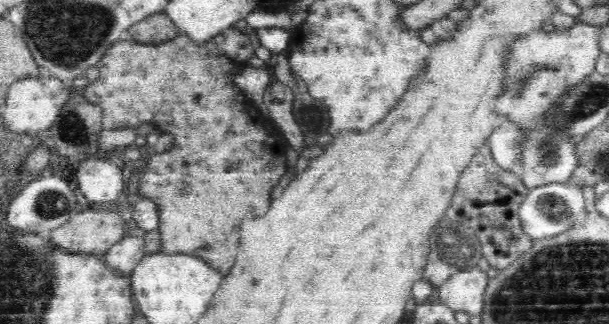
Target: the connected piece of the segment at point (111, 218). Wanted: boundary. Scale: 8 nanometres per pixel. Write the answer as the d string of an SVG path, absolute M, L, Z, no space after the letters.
M87 209L79 215L72 215L65 225L50 232L49 238L57 246L73 252L102 252L117 241L121 241L125 233L123 219L117 213Z

